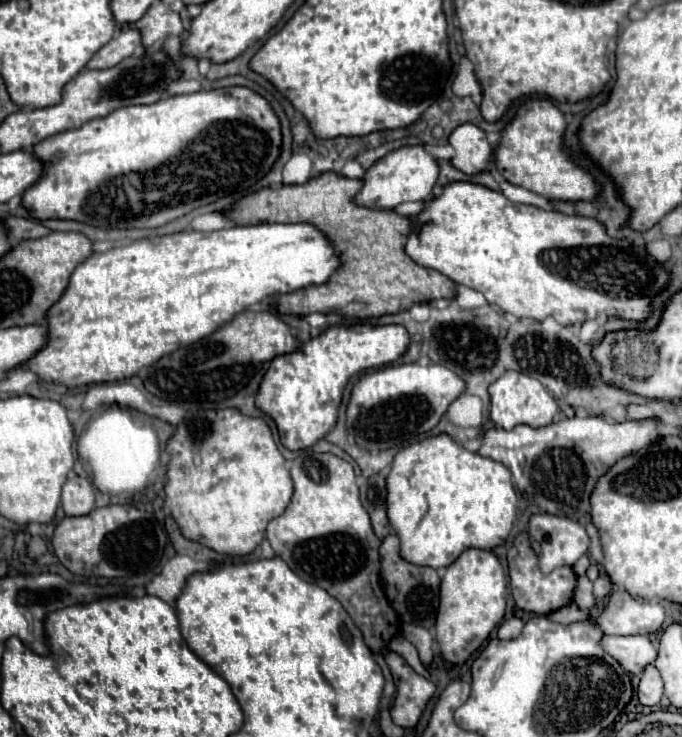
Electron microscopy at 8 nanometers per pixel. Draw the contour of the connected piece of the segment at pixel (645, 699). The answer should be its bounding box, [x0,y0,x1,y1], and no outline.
[637,664,663,706]

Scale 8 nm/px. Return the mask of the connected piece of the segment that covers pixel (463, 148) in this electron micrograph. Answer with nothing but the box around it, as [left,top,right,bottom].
[449,124,493,174]

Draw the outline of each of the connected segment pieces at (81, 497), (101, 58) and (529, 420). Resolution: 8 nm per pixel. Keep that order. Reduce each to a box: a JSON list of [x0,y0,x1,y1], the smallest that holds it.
[[61,474,95,516],[87,28,141,70],[489,372,557,430]]

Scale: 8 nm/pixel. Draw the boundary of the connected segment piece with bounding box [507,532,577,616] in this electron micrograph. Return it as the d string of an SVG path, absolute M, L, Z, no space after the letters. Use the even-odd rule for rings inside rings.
M521 532L511 550L507 552L507 562L509 562L509 578L511 578L511 594L515 598L515 610L523 614L551 614L563 606L569 606L573 600L573 590L577 584L577 574L573 572L571 566L561 566L555 568L551 574L543 574L539 570L539 560L537 554L531 550L529 544L529 534Z

